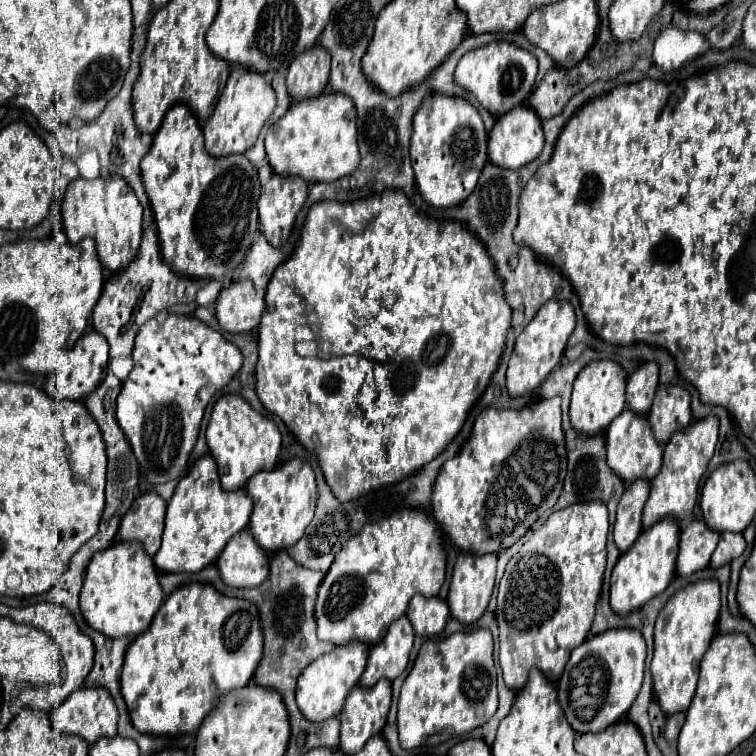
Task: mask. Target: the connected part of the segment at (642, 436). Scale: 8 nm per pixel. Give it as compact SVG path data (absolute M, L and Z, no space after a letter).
M624 409L606 429L606 447L608 447L608 465L624 481L646 479L652 481L662 465L664 447L654 439L654 431L646 415L638 415L630 409Z

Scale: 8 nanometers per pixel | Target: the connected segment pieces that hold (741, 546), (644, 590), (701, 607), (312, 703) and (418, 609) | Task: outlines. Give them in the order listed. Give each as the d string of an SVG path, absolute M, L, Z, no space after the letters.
M722 533L720 537L720 543L712 555L712 561L710 561L710 567L716 569L716 567L722 567L726 563L730 563L732 559L740 557L746 549L746 541L742 537L742 533L734 535L734 533Z
M662 519L662 523L644 529L642 535L636 539L634 547L630 547L630 551L620 555L610 581L610 605L618 615L626 615L634 609L640 609L644 603L660 595L670 585L676 571L674 563L678 557L678 535L680 535L678 521Z
M702 579L676 591L662 607L654 627L654 657L650 663L654 695L664 713L674 715L690 707L696 691L700 661L716 633L720 611L720 585L716 579Z
M348 643L346 647L334 647L330 653L320 655L314 663L310 663L306 671L302 671L296 687L296 703L306 719L324 721L328 717L336 717L342 711L346 695L354 685L358 685L360 675L366 667L368 649L370 647L362 643Z
M414 595L406 615L416 635L438 635L442 633L450 617L450 609L448 609L448 603L442 601L440 597Z

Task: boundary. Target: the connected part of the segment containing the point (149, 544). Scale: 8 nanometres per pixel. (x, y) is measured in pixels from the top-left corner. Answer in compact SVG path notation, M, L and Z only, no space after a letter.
M158 493L140 495L120 523L122 541L140 541L152 557L160 549L166 501Z

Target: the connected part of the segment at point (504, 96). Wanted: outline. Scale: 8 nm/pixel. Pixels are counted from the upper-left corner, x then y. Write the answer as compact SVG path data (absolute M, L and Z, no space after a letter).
M492 41L488 45L482 45L470 53L466 53L454 73L454 81L468 89L484 109L488 109L492 115L504 115L516 105L522 105L528 95L532 93L534 79L538 73L538 61L528 51L514 43L506 41Z

